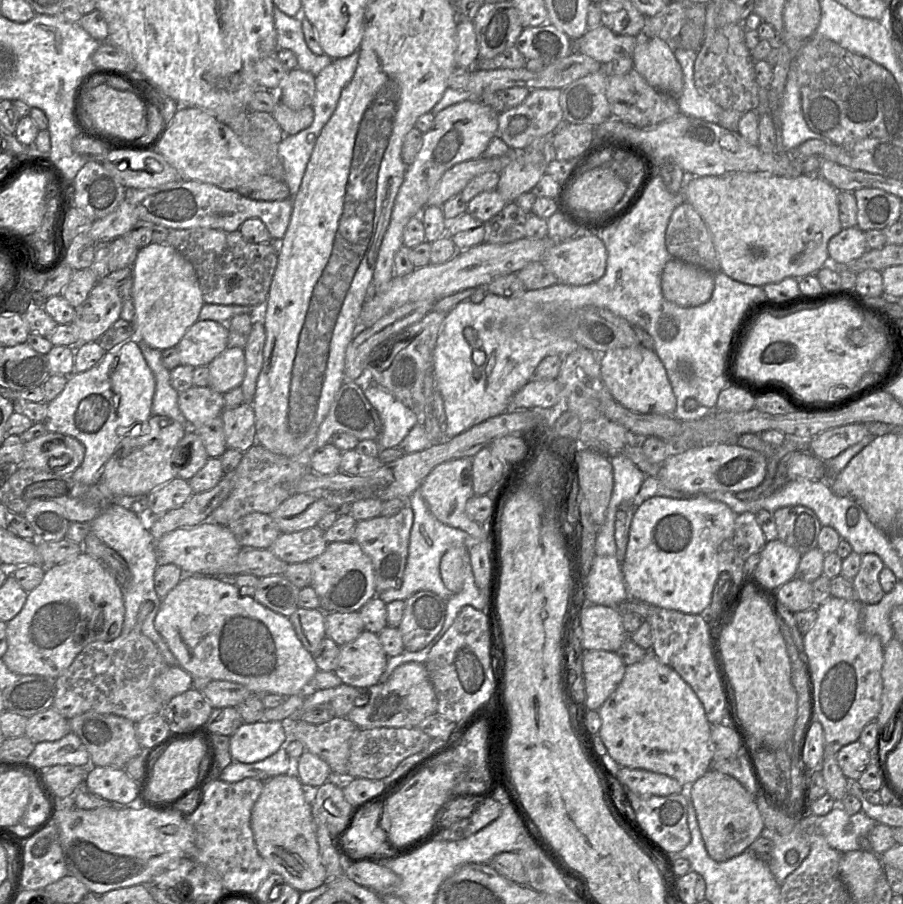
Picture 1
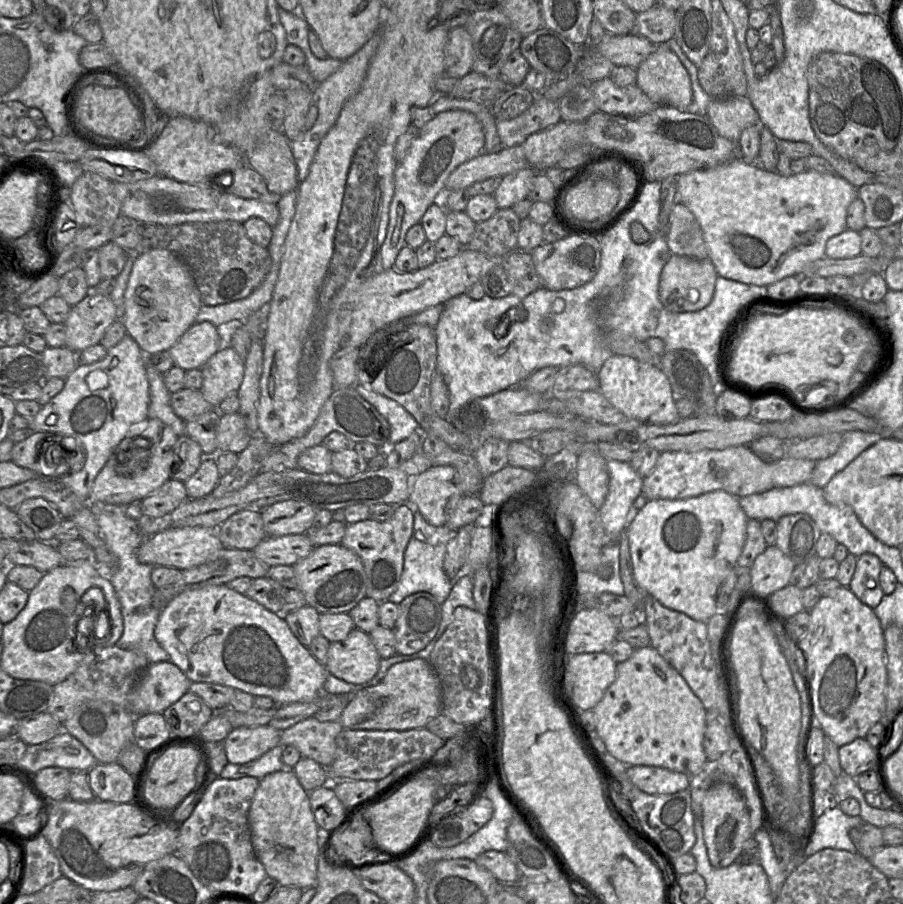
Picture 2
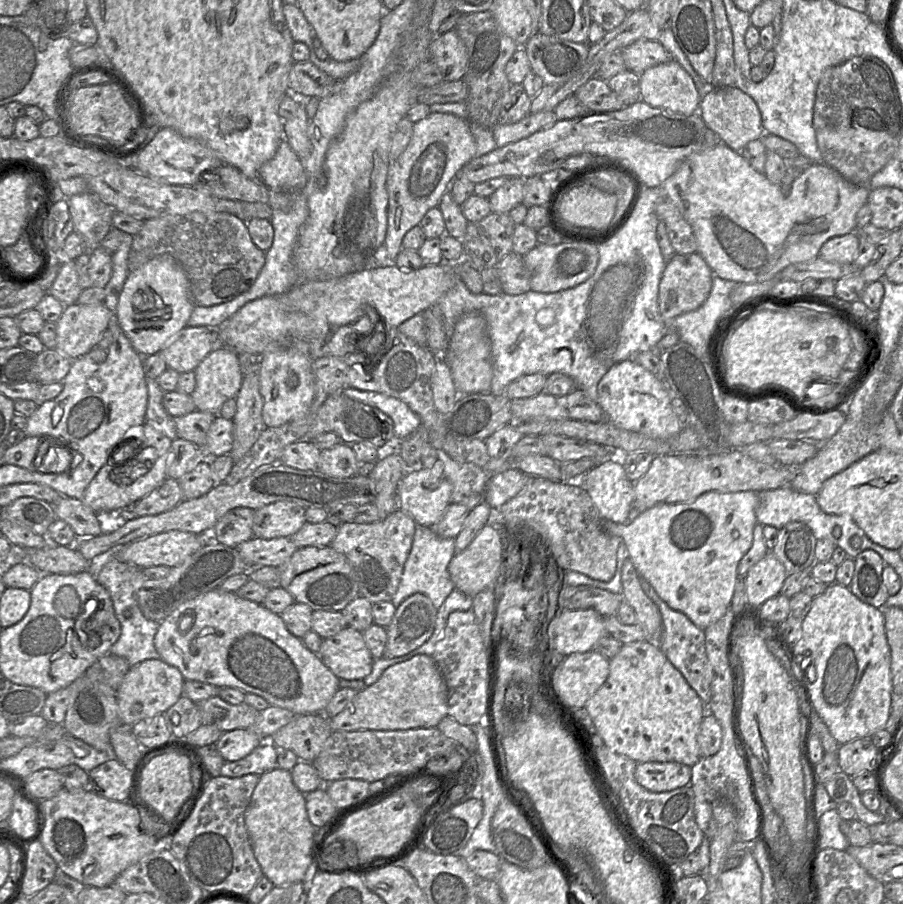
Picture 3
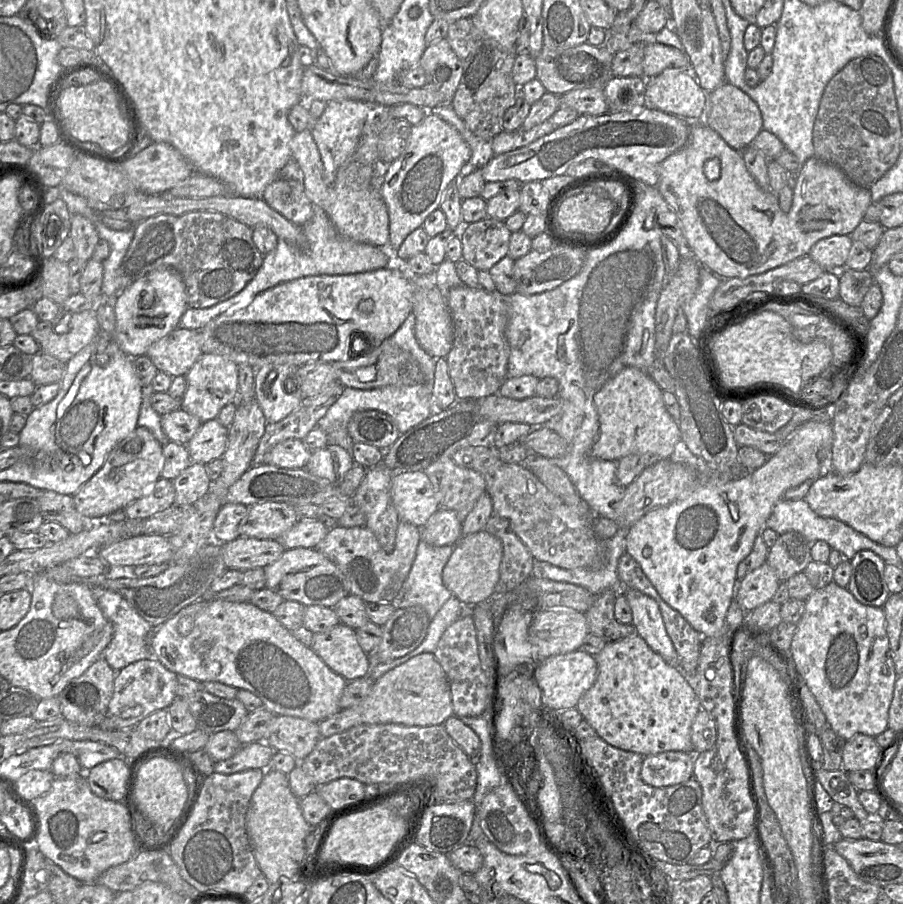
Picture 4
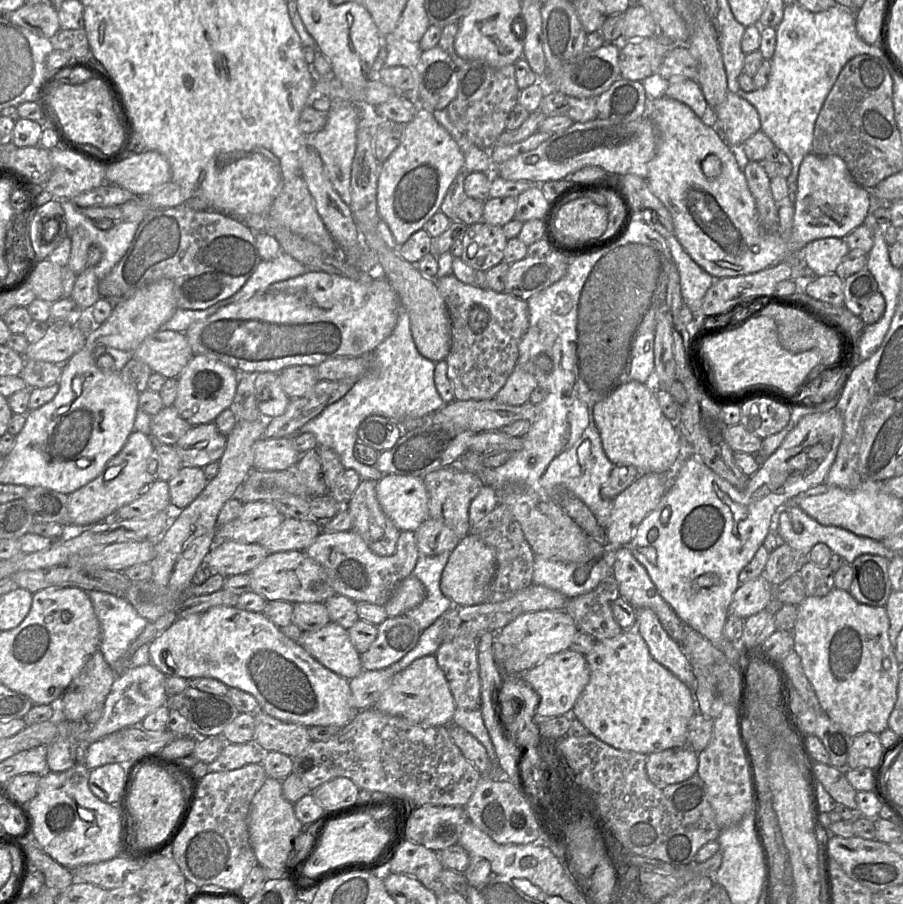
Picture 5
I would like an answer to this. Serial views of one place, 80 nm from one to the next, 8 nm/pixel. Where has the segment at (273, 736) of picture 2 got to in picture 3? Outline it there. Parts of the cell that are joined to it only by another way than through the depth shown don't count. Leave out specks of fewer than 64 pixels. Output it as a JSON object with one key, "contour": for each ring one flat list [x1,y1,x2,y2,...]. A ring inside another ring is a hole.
{"contour":[[235,729,223,732,215,745,226,762,234,762,248,756,264,741,252,729]]}

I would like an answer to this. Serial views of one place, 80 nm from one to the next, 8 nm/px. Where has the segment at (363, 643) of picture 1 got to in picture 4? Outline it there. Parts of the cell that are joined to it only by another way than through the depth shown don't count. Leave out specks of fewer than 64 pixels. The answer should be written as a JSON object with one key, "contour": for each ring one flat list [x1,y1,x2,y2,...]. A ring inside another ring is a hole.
{"contour":[[343,624,313,634,310,647,320,659,346,681,367,677,371,663,360,647,355,630]]}

